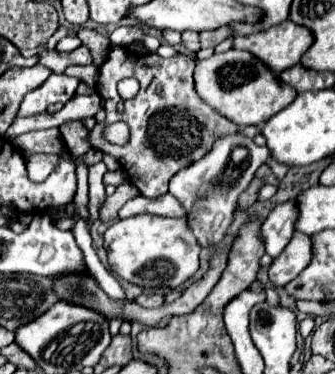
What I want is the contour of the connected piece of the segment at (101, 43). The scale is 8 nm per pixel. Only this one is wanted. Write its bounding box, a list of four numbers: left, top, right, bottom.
[80,28,111,67]

